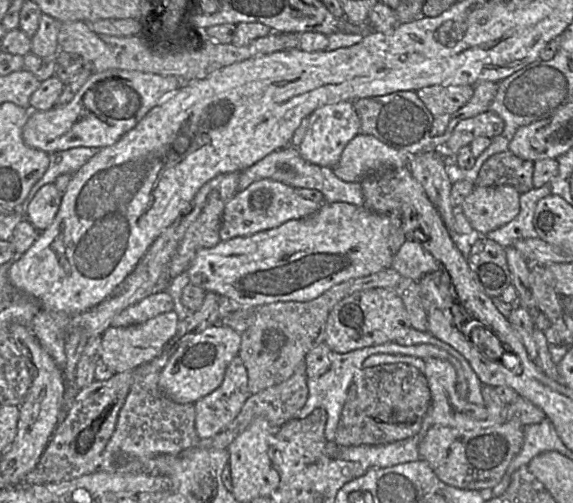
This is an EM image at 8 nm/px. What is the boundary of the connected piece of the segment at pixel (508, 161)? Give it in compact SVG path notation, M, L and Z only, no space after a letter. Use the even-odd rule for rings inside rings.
M509 150L489 157L482 165L475 186L513 186L520 194L533 186L534 162L519 158Z

